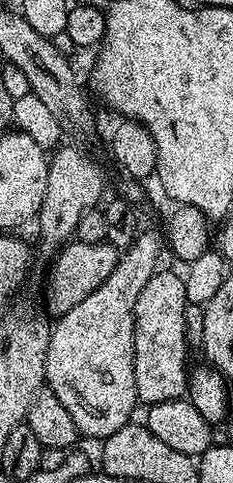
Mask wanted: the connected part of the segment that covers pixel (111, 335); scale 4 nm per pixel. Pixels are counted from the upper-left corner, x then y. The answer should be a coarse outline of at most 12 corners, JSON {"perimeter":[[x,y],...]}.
{"perimeter":[[139,230],[50,329],[45,386],[83,436],[135,418],[134,306],[164,239]]}

